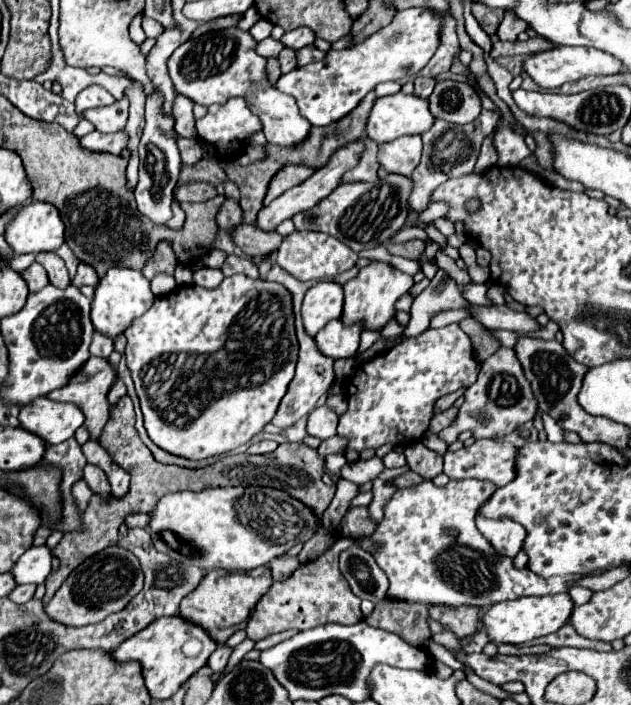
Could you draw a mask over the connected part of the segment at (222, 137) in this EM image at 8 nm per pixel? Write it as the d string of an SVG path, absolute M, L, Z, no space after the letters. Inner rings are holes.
M232 97L224 105L208 107L208 113L196 121L196 129L198 137L216 147L220 157L234 157L228 151L240 149L246 137L262 129L262 125L242 97Z

